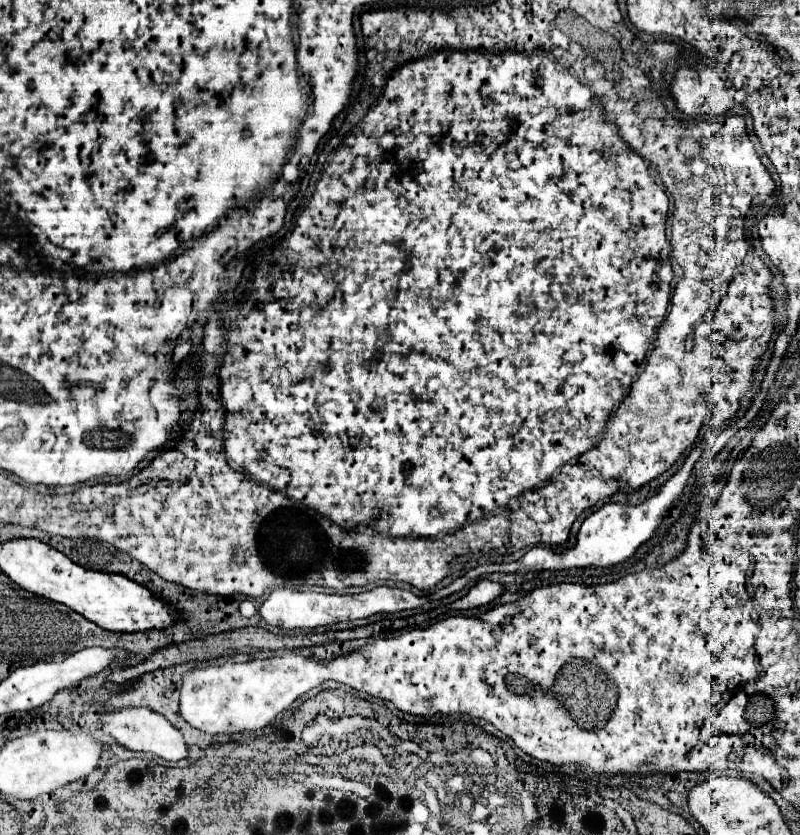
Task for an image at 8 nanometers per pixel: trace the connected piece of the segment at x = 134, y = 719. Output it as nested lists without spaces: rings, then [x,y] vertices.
[[[121,709],[113,713],[103,713],[103,731],[115,737],[115,741],[131,751],[151,753],[165,761],[181,761],[189,755],[189,745],[185,743],[181,731],[177,725],[173,725],[163,715],[151,711],[151,709]]]

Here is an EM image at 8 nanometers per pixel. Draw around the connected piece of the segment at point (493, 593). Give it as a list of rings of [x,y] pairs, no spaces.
[[[481,579],[465,597],[459,599],[459,609],[475,609],[481,605],[489,605],[499,595],[503,595],[503,591],[505,591],[505,587],[501,583]]]

